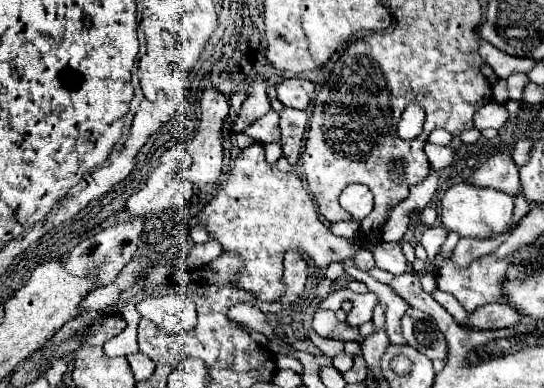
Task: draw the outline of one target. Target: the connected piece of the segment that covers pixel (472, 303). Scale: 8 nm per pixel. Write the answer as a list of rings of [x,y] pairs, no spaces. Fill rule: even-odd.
[[[520,250],[512,252],[506,258],[496,258],[496,256],[482,256],[476,258],[468,268],[458,268],[452,260],[444,260],[438,268],[436,268],[436,284],[442,292],[454,294],[454,298],[462,304],[462,308],[466,312],[474,312],[480,304],[488,304],[488,302],[498,302],[502,298],[502,282],[506,280],[506,270],[512,266],[512,262],[516,262],[520,258]]]

